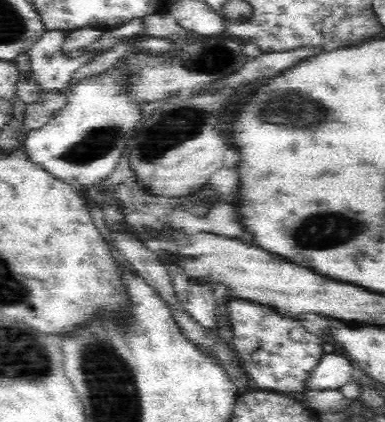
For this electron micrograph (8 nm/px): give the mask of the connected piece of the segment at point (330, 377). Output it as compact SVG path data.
M341 352L326 353L311 374L307 389L339 389L358 374L355 364Z

